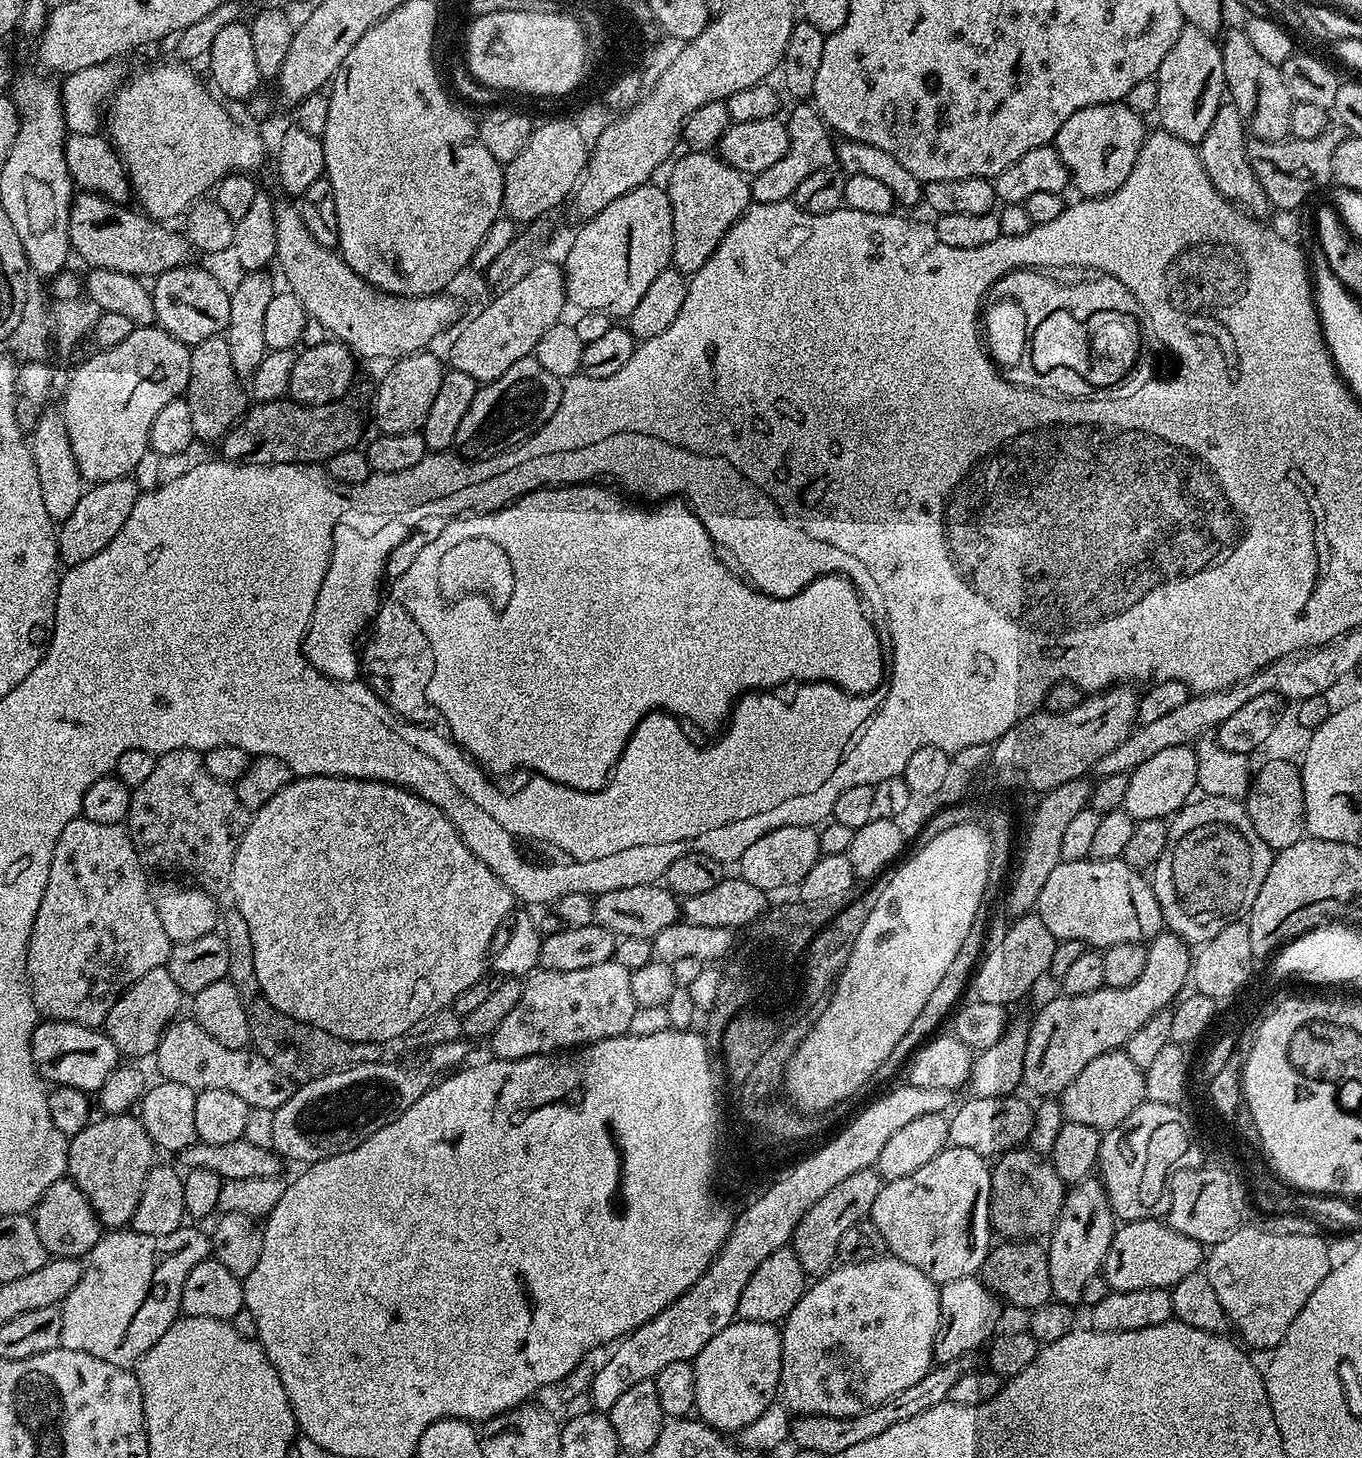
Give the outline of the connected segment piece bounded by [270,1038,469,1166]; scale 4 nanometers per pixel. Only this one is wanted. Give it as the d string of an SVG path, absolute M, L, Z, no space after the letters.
M464 1038L442 1042L427 1049L423 1053L424 1060L405 1068L389 1062L355 1064L353 1068L301 1083L296 1093L271 1113L271 1147L285 1161L297 1160L300 1166L307 1166L362 1146L370 1134L378 1134L382 1126L390 1126L394 1118L406 1114L438 1078L459 1069L467 1061L464 1060L468 1056L467 1043L469 1041Z

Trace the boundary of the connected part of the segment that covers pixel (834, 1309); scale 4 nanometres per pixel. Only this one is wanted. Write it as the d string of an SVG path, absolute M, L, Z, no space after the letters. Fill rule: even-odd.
M885 1254L878 1258L870 1258L866 1262L837 1263L825 1276L813 1279L805 1287L802 1298L790 1310L783 1321L782 1335L782 1366L780 1367L779 1395L788 1411L802 1416L853 1416L862 1414L879 1404L895 1401L895 1396L911 1390L915 1384L920 1384L928 1376L928 1371L934 1368L932 1351L934 1350L934 1334L938 1334L938 1298L940 1290L935 1280L932 1280L918 1266L910 1266L910 1262L902 1262L897 1256Z

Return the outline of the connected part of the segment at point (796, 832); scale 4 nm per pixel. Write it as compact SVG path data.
M782 826L778 830L770 830L758 838L742 854L738 862L739 879L750 882L750 886L758 886L758 890L775 894L779 888L795 889L810 874L814 862L821 858L820 833L812 826Z

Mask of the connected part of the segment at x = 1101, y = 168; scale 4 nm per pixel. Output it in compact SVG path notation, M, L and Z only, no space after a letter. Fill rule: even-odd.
M1123 102L1115 104L1099 104L1090 106L1086 110L1078 110L1078 114L1070 114L1066 122L1062 122L1062 130L1058 130L1054 141L1056 152L1062 158L1062 162L1068 167L1068 179L1073 189L1080 191L1084 198L1094 196L1109 196L1126 178L1130 178L1130 170L1134 170L1134 162L1144 145L1146 135L1145 117L1130 110Z

